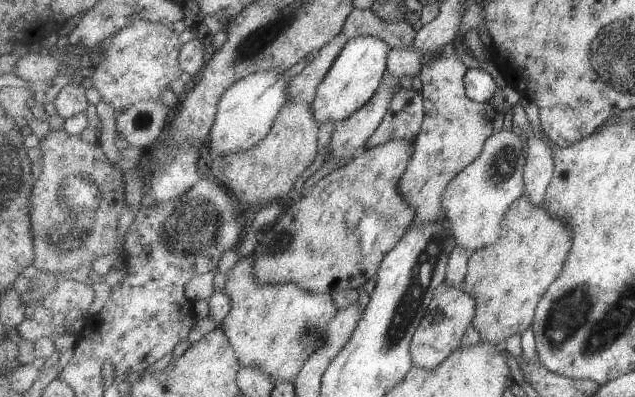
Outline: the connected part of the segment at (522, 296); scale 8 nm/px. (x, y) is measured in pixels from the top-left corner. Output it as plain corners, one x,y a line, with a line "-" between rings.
526,196
510,206
498,241
470,256
469,272
462,285
477,299
473,327
482,341
502,347
512,335
521,335
533,327
538,304
564,271
572,245
571,228
543,207
535,206

